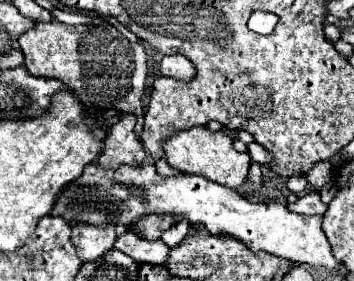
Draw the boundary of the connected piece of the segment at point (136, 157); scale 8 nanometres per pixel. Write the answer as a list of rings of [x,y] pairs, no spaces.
[[[125,113],[115,125],[109,127],[103,151],[97,157],[97,165],[103,169],[117,169],[119,165],[141,165],[145,159],[145,149],[135,135],[135,115]]]

